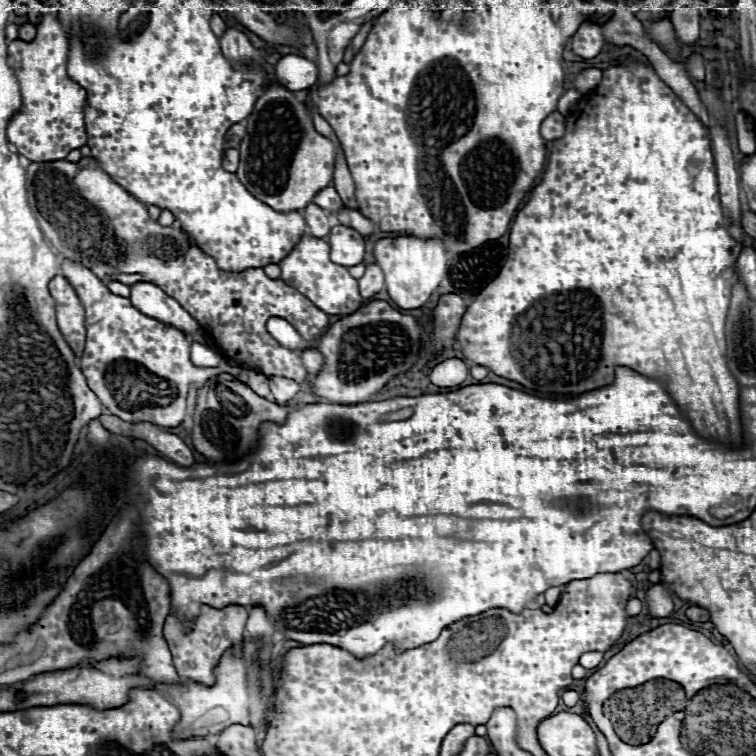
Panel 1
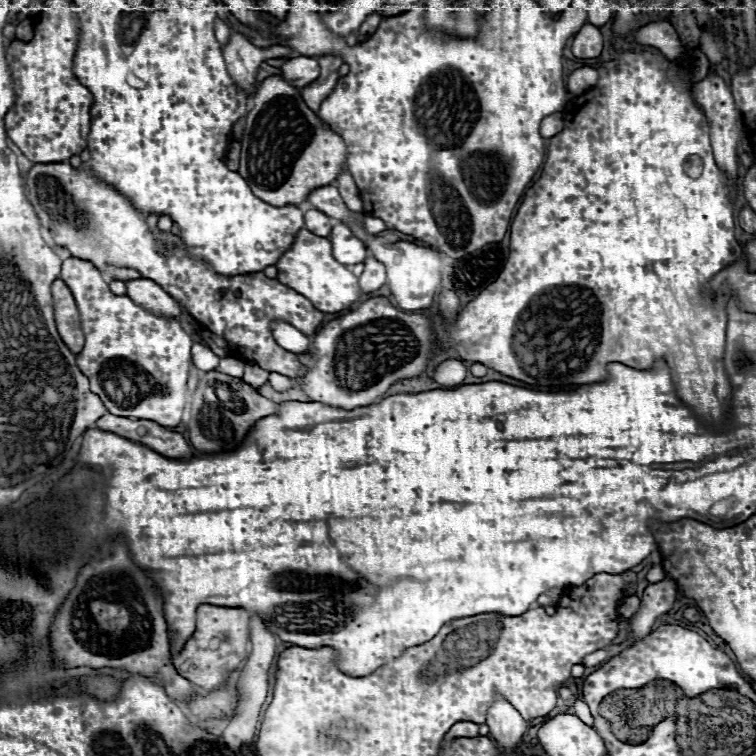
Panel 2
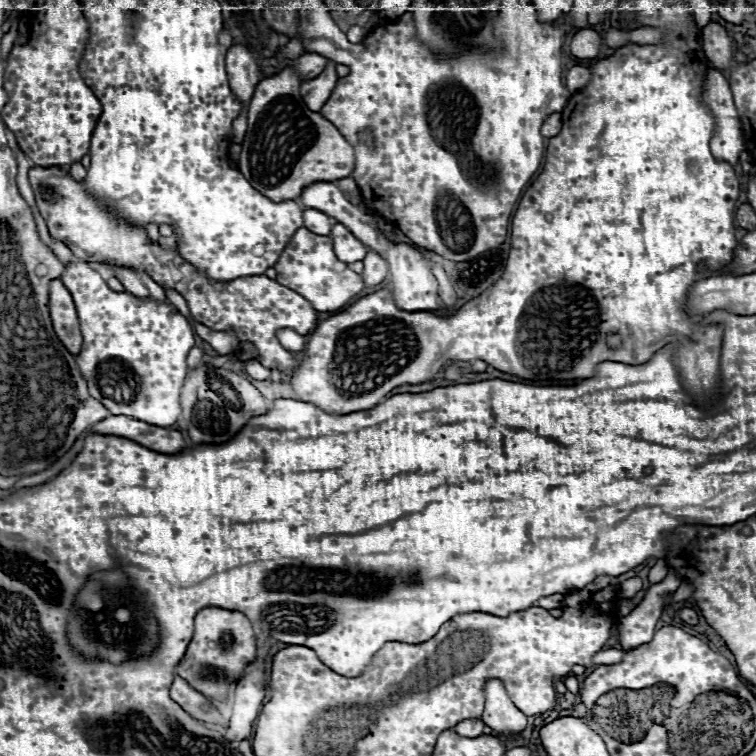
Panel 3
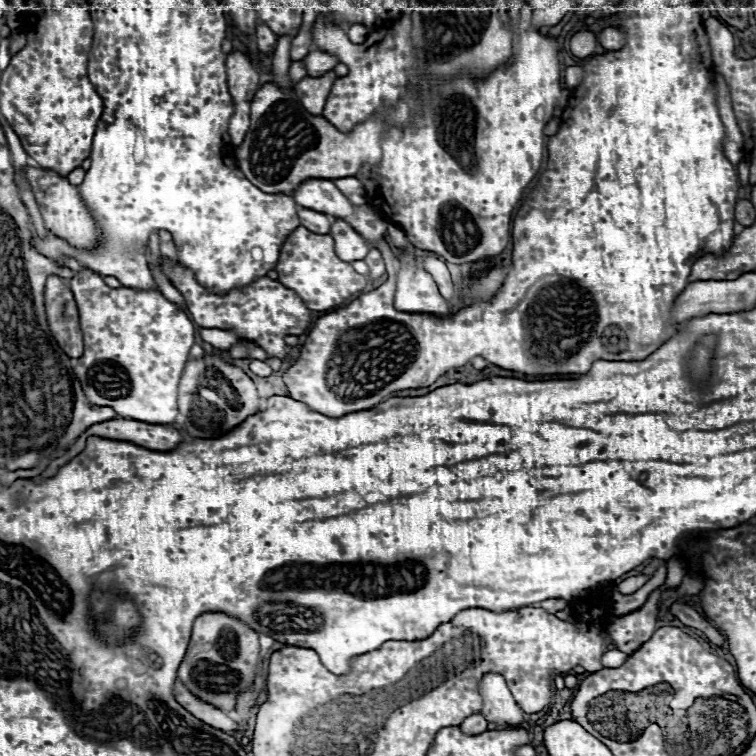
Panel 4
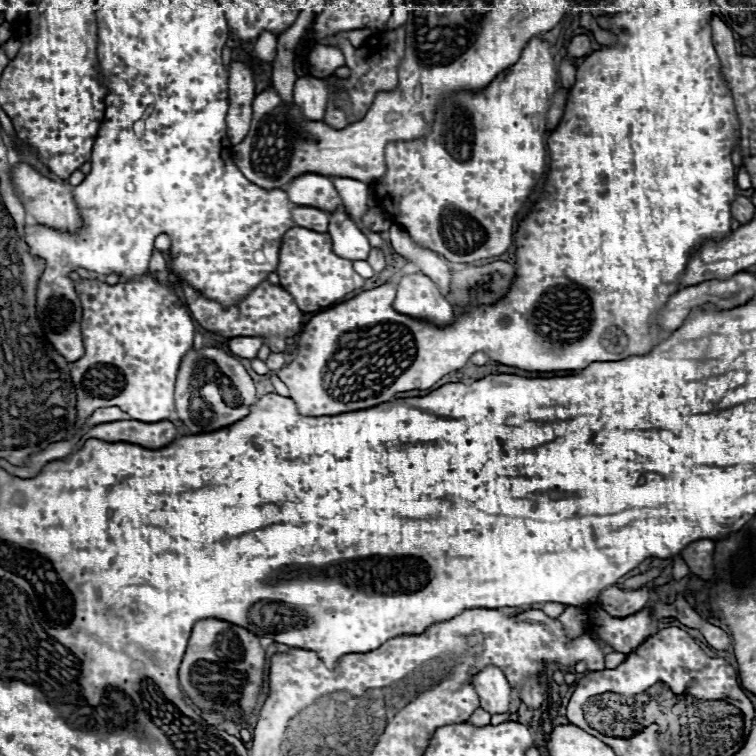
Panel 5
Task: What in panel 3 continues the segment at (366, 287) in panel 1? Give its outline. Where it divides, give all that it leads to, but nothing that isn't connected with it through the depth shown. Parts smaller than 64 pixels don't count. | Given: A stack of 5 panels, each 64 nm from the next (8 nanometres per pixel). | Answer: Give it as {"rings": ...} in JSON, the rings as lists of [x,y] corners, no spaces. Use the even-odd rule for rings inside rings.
{"rings":[[[370,250],[362,262],[364,262],[362,278],[364,278],[366,286],[376,286],[376,284],[380,284],[386,278],[388,264],[386,264],[386,260],[382,256],[378,256],[376,252]]]}

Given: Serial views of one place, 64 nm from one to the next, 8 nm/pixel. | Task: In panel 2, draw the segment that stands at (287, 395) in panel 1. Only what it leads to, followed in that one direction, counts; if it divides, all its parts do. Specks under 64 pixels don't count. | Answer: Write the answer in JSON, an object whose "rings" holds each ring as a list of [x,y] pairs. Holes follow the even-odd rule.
{"rings":[[[272,372],[272,374],[270,374],[270,380],[268,380],[268,382],[270,382],[270,384],[272,384],[272,388],[274,388],[274,390],[278,390],[278,392],[284,392],[284,390],[292,388],[290,380],[288,380],[286,376],[276,374],[276,372]]]}

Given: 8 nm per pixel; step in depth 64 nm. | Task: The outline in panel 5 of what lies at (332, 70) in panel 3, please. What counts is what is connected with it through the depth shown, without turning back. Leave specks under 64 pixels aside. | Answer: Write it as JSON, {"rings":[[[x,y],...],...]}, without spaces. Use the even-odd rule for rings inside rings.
{"rings":[[[312,76],[298,78],[294,84],[294,104],[306,120],[322,120],[328,104],[328,80]]]}

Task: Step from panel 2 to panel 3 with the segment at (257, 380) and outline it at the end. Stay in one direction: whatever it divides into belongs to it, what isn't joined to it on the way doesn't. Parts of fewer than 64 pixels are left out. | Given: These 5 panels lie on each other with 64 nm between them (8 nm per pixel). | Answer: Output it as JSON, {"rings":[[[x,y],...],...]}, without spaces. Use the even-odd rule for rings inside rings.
{"rings":[[[248,362],[246,370],[248,370],[248,376],[252,376],[254,380],[268,380],[270,378],[270,370],[264,368],[260,362]]]}

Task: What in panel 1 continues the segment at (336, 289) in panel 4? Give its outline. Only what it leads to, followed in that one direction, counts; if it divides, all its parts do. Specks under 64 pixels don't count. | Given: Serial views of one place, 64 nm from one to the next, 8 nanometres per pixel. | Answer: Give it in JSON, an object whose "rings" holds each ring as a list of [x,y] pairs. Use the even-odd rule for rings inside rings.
{"rings":[[[304,234],[298,244],[292,248],[292,252],[280,262],[280,278],[296,288],[300,294],[304,294],[308,300],[312,300],[320,310],[326,314],[350,314],[344,312],[352,302],[358,302],[358,308],[362,306],[362,296],[358,292],[358,280],[350,276],[348,268],[338,266],[330,260],[330,244],[322,238],[314,238],[310,234]]]}

